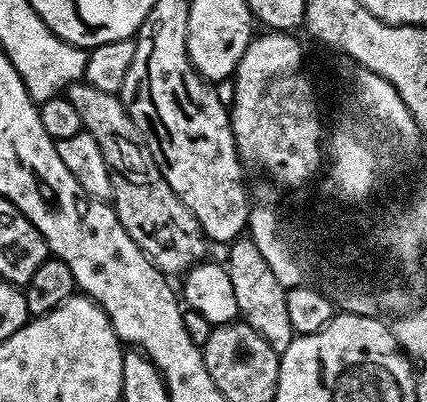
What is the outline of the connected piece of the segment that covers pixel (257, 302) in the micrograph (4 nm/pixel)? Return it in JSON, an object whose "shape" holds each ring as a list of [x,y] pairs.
{"shape":[[[238,238],[228,251],[227,270],[232,288],[235,289],[240,318],[251,329],[255,329],[255,333],[263,336],[267,345],[271,345],[271,349],[275,349],[278,353],[288,352],[295,336],[287,314],[287,297],[285,296],[287,288],[279,281],[279,277],[275,277],[275,273],[271,273],[271,265],[263,261],[263,253],[259,253],[252,239]]]}

